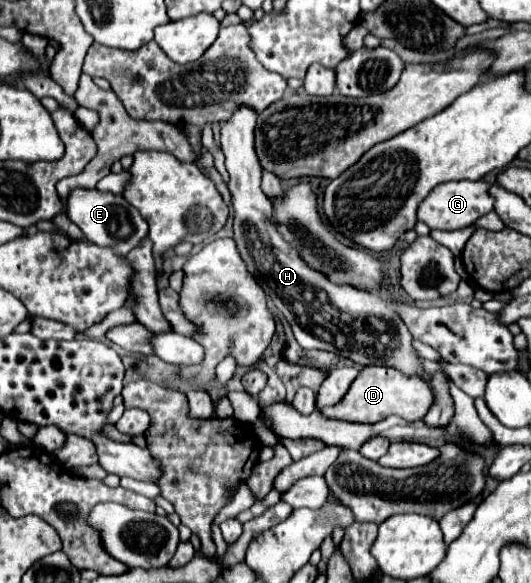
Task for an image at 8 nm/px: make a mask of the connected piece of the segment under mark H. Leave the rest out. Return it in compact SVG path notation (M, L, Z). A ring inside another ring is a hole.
M241 107L239 111L233 113L233 117L223 125L221 129L221 149L225 155L225 167L229 171L229 193L231 193L231 205L233 205L233 239L237 243L237 249L243 257L243 261L247 263L249 273L255 277L255 281L261 285L261 289L265 291L265 295L269 299L273 299L275 307L283 313L283 317L287 319L287 323L293 329L293 335L297 339L297 343L303 349L323 349L323 351L333 351L337 355L343 355L355 363L363 363L363 365L371 365L373 359L369 357L357 357L351 355L347 351L339 351L335 345L319 339L317 335L309 333L307 329L303 329L303 321L301 317L307 317L307 293L311 295L321 295L325 293L329 303L333 307L337 307L339 311L345 311L349 315L375 315L375 317L383 317L389 323L393 323L393 327L397 329L395 339L399 343L397 351L393 353L391 361L389 357L381 359L381 365L393 367L405 375L419 375L423 379L423 375L427 373L423 367L423 359L417 355L415 347L413 347L413 335L409 333L407 325L403 323L403 319L397 315L397 311L393 309L393 305L389 301L385 301L381 295L373 295L371 291L353 287L353 285L337 285L333 283L325 273L315 271L313 267L309 267L303 257L299 255L297 249L293 249L277 231L277 223L271 221L273 219L273 203L267 199L267 195L261 189L261 165L257 161L255 155L255 147L253 147L253 129L255 129L255 119L257 113L249 111L247 107Z

